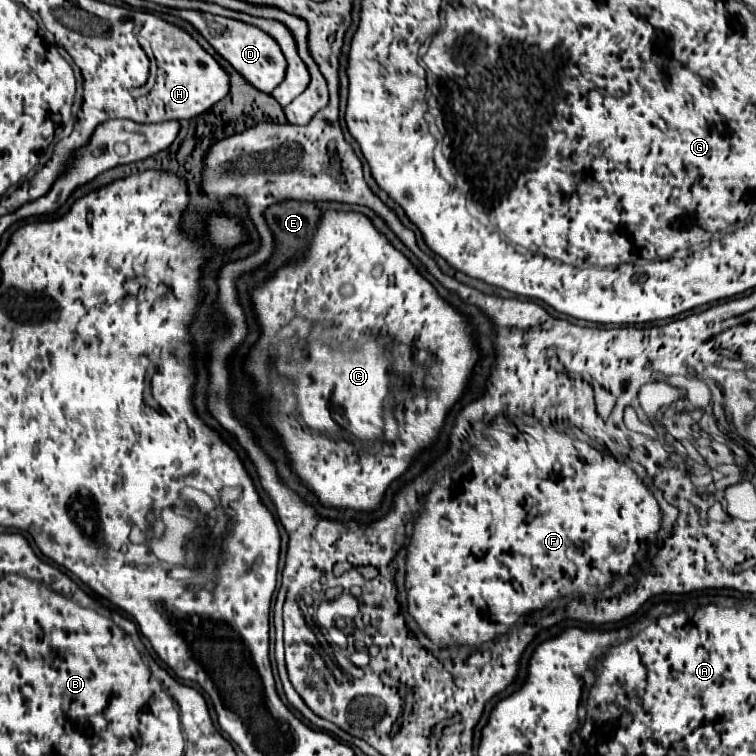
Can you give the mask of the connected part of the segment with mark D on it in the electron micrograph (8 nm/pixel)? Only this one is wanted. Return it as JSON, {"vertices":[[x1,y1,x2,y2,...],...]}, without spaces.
{"vertices":[[173,9,171,13,191,23,195,31,201,33,203,39,215,49,215,53,223,57,257,91,269,93,271,87,277,87,277,83,281,83,281,79,285,77,285,59,281,57,281,49,261,29,253,25,245,25,243,21,225,19,225,17,217,17,217,15,209,15,201,11,175,11]]}

